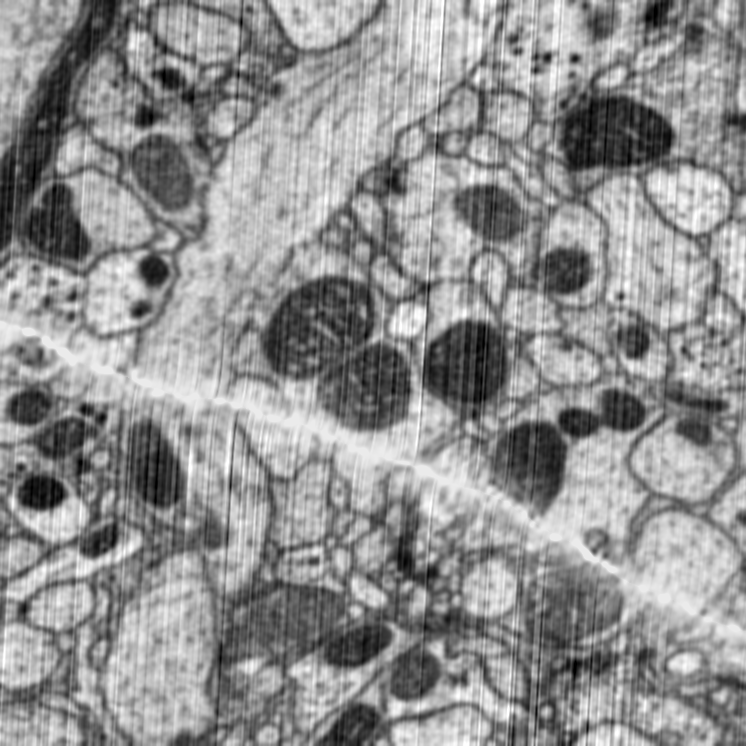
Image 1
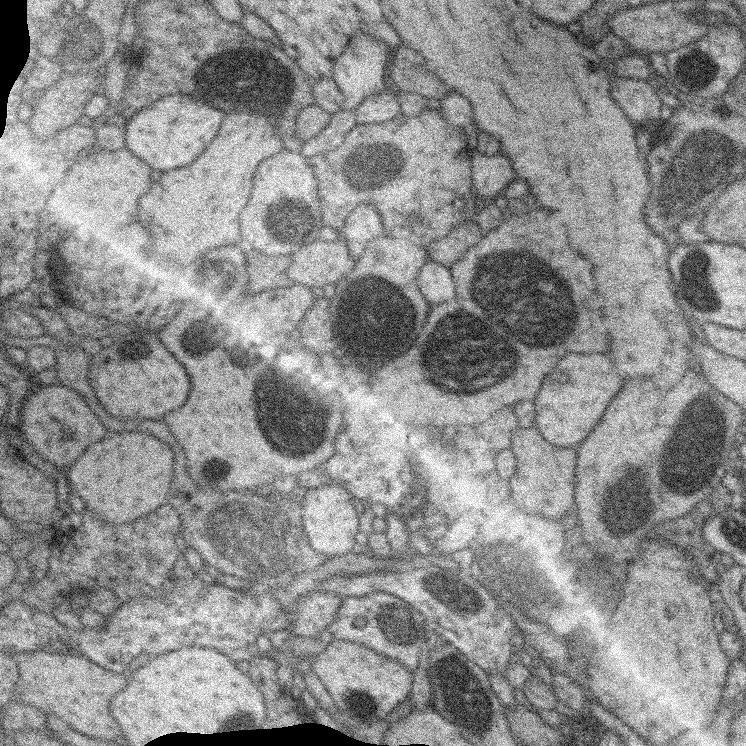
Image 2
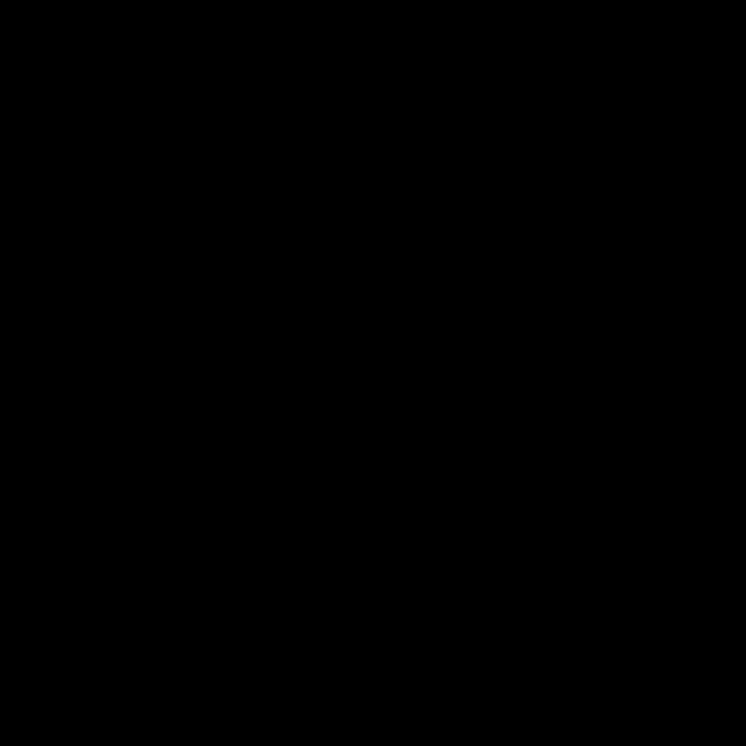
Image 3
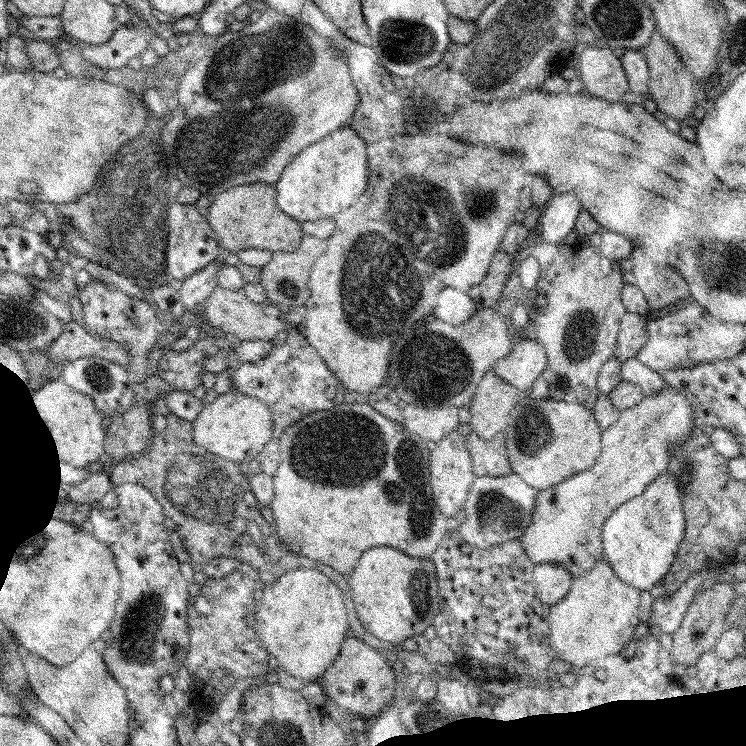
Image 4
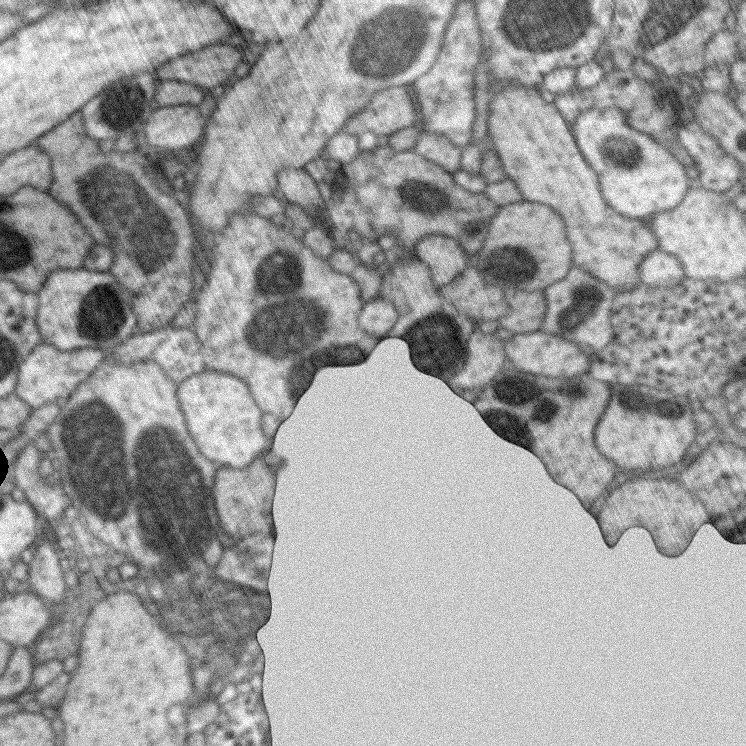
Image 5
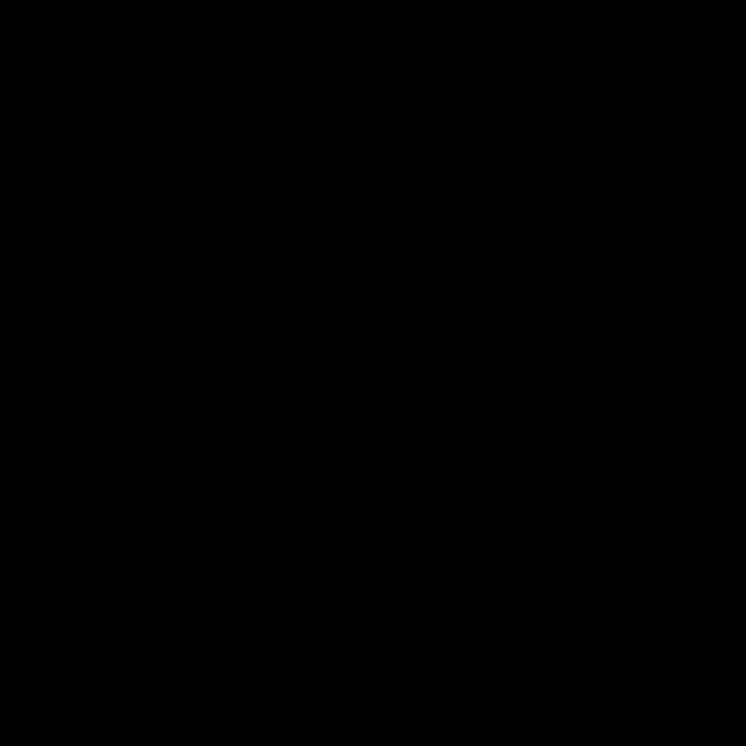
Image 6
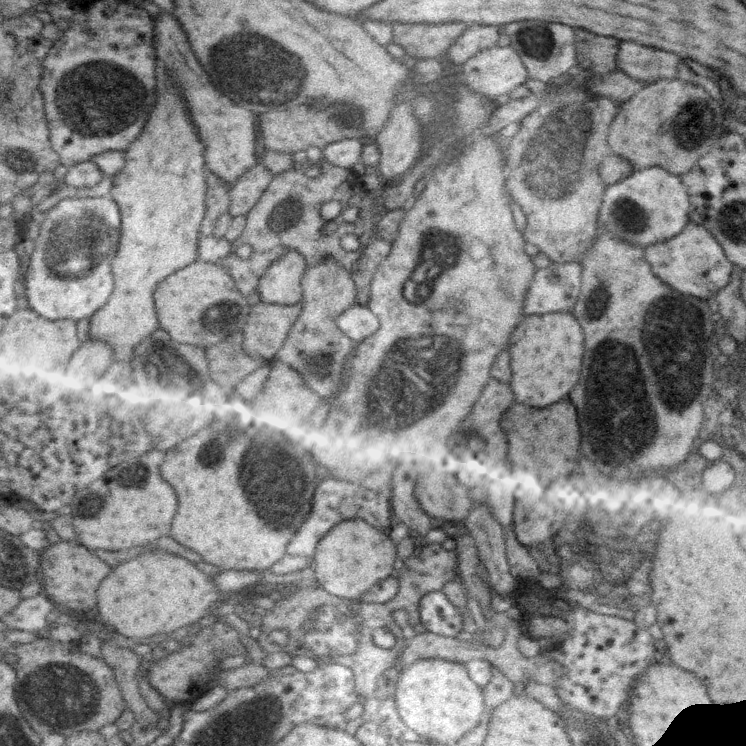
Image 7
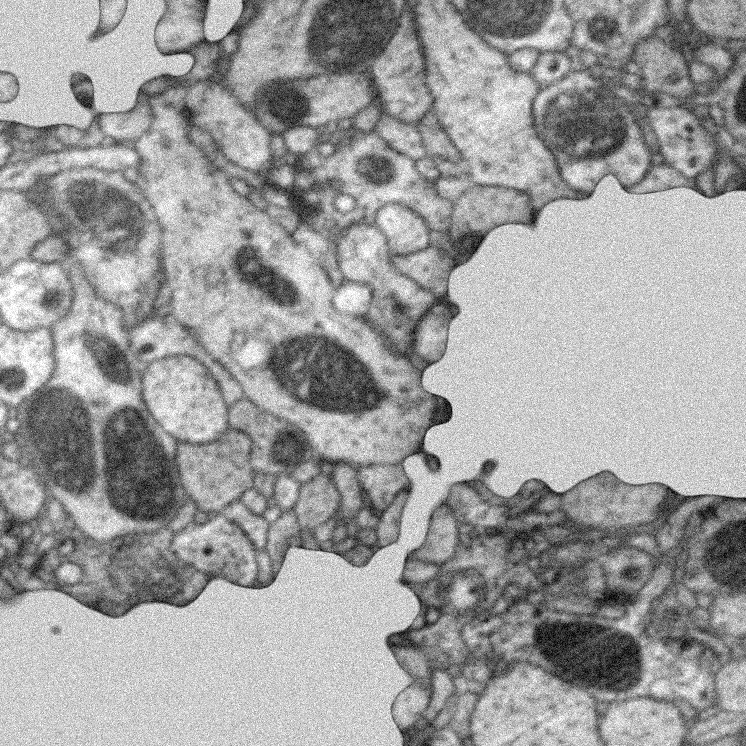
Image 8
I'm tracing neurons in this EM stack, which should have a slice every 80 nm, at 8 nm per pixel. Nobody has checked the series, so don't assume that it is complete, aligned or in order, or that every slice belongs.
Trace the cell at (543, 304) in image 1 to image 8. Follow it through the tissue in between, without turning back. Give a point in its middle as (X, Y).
(435, 271)

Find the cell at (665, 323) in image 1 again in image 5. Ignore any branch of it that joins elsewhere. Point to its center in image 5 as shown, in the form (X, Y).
(533, 142)

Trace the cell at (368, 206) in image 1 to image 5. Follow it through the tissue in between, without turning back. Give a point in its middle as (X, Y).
(297, 186)

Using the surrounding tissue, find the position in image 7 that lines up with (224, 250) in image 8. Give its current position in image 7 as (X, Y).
(459, 229)

